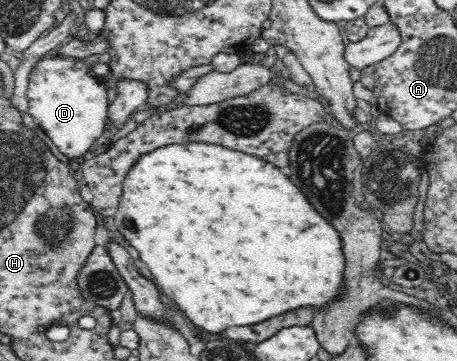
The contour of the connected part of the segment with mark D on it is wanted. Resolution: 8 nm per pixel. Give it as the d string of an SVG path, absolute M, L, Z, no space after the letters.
M48 57L33 68L27 88L29 114L68 160L83 157L107 126L106 88L81 59Z

